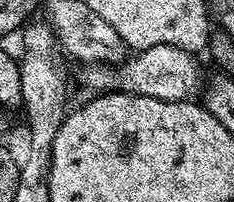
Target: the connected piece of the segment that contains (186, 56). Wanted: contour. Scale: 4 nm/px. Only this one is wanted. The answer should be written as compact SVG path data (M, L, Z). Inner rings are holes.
M158 44L149 50L139 51L123 64L113 68L111 65L88 64L83 67L80 78L88 82L92 92L119 92L121 94L141 94L167 102L182 102L197 97L201 93L204 78L200 75L197 55L170 44Z

